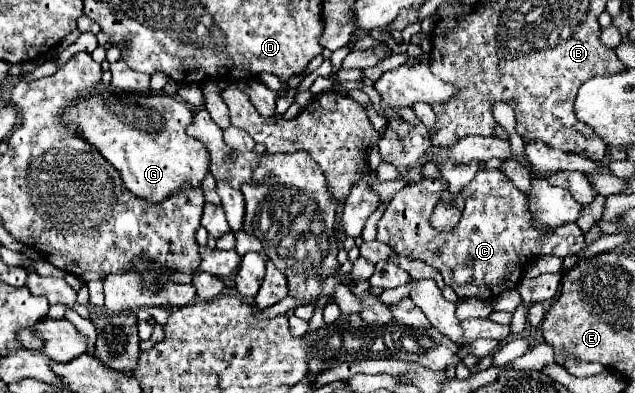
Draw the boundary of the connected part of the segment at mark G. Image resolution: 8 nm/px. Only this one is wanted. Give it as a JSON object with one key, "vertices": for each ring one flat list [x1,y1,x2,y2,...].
{"vertices":[[94,93,74,105,68,115,64,115,64,119,74,123,78,135,92,143,104,155,104,159,108,159,108,163,120,171,128,191,150,203,162,203,186,187,198,187,210,173,208,151,200,141,186,135,186,127,192,123,194,115,196,113,184,101,164,93]]}

